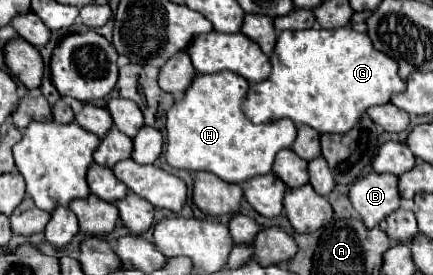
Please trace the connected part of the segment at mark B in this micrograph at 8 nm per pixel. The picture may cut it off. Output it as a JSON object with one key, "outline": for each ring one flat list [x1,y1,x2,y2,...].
{"outline":[[371,172,359,178,349,188,349,202,367,228,377,226,399,208,401,198,397,194,397,176]]}

